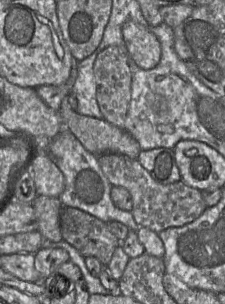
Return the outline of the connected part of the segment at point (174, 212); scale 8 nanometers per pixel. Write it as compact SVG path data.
M113 153L98 156L101 170L112 186L127 189L133 200L132 215L140 227L156 233L181 227L197 219L207 208L200 190L185 184L182 180L172 184L161 184L139 163L137 159Z

